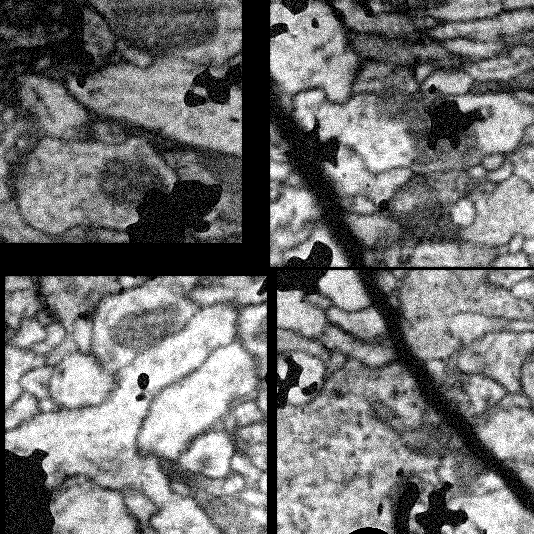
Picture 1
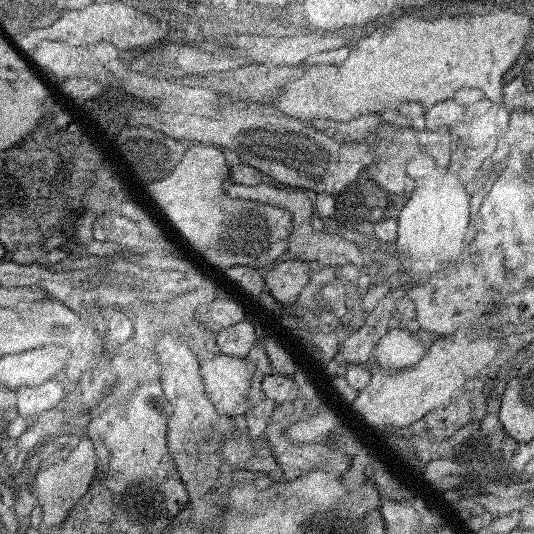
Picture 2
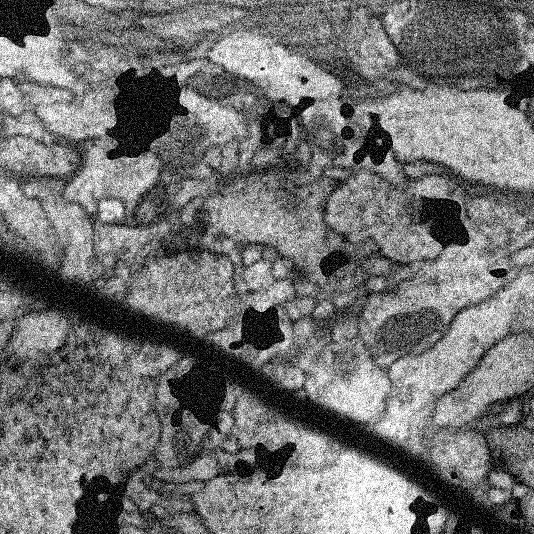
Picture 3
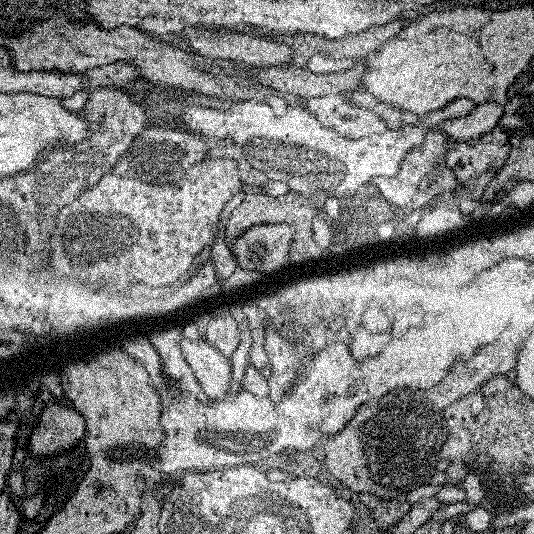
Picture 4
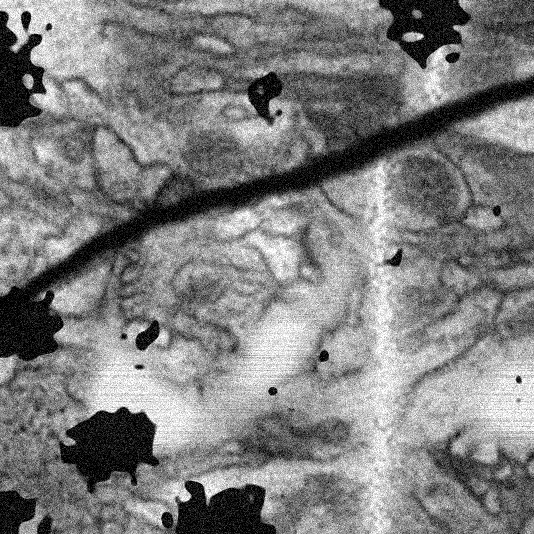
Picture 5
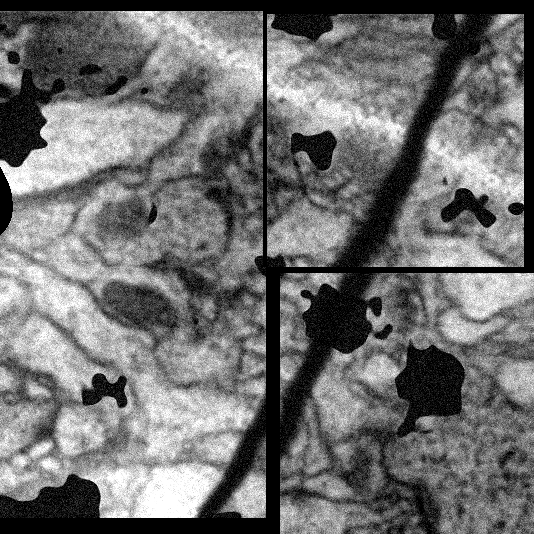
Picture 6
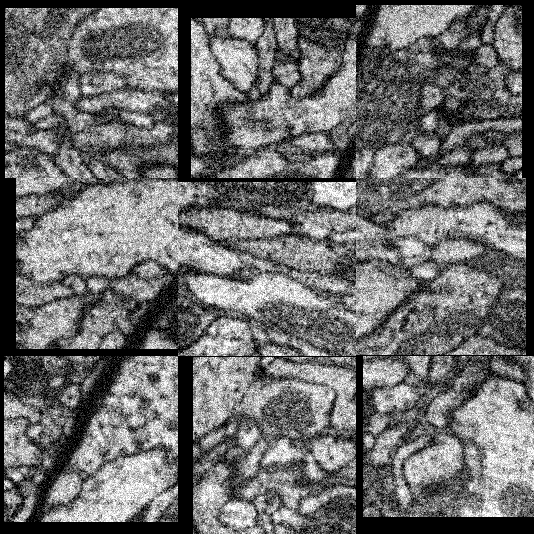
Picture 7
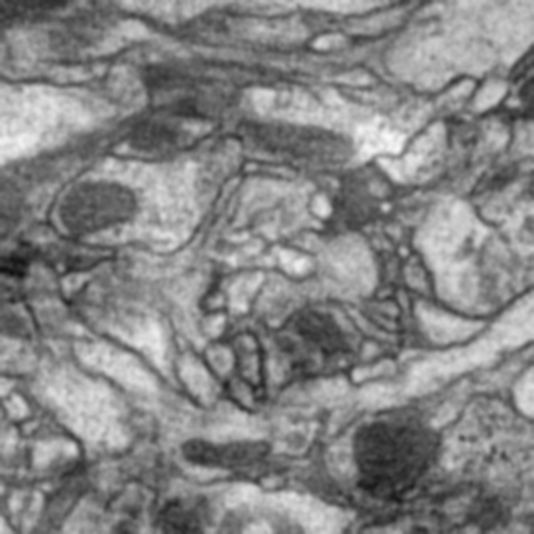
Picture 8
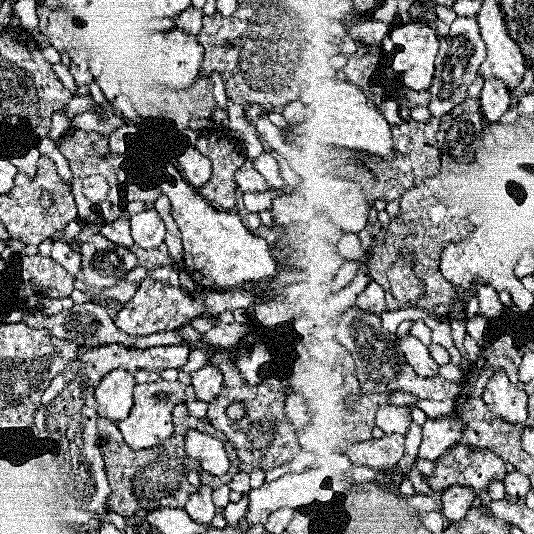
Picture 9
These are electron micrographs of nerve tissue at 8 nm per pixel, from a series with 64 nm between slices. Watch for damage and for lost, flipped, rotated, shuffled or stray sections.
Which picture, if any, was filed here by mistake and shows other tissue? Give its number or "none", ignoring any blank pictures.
9

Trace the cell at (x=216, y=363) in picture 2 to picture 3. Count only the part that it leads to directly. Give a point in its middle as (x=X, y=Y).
(x=341, y=377)

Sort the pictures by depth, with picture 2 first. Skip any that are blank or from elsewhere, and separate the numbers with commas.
2, 7, 4, 8, 5, 1, 6, 3

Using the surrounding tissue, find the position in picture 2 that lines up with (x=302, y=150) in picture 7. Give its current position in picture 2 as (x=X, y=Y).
(x=287, y=466)

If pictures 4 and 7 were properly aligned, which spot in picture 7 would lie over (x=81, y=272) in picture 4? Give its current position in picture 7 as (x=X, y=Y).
(x=94, y=69)

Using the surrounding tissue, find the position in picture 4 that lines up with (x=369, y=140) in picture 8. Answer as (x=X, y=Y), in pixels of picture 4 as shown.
(x=365, y=159)

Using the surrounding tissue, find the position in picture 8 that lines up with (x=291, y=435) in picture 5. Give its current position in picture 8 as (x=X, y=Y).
(x=236, y=458)

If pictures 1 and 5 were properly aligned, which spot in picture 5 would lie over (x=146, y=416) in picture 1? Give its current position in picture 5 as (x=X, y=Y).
(x=413, y=398)

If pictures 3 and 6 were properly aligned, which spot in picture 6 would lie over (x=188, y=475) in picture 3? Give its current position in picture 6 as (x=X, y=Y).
(x=353, y=494)

